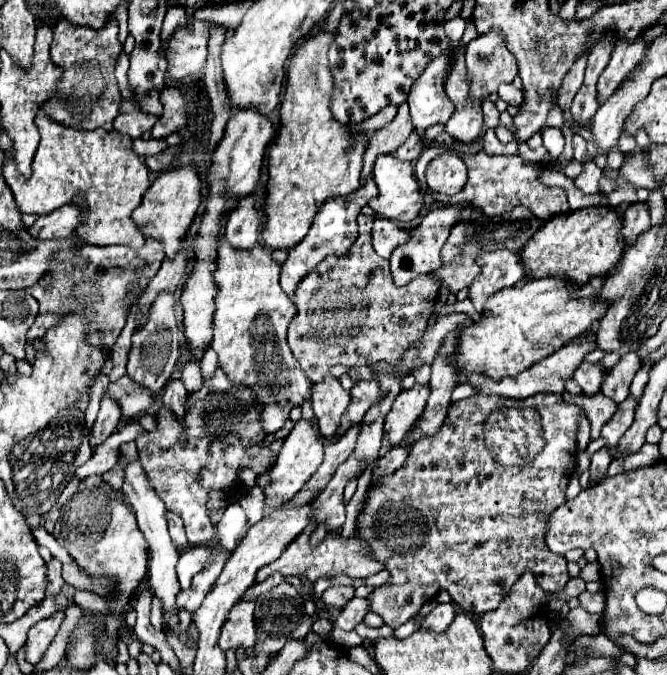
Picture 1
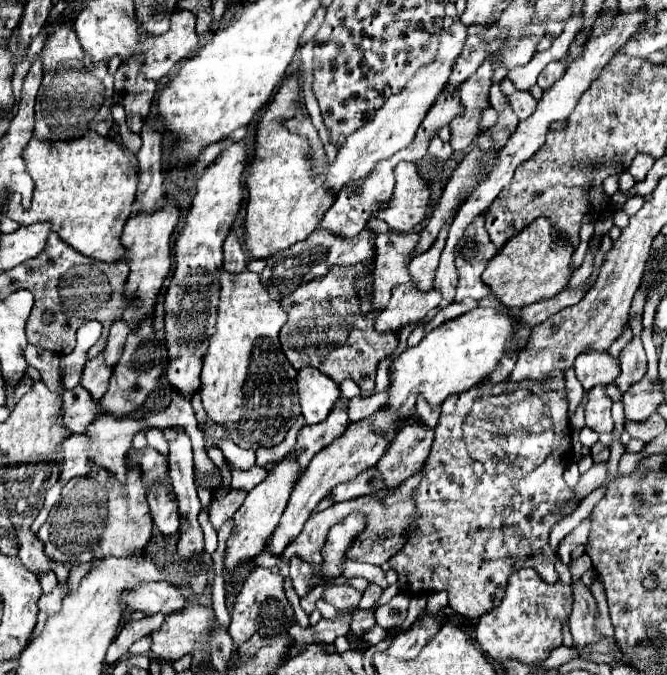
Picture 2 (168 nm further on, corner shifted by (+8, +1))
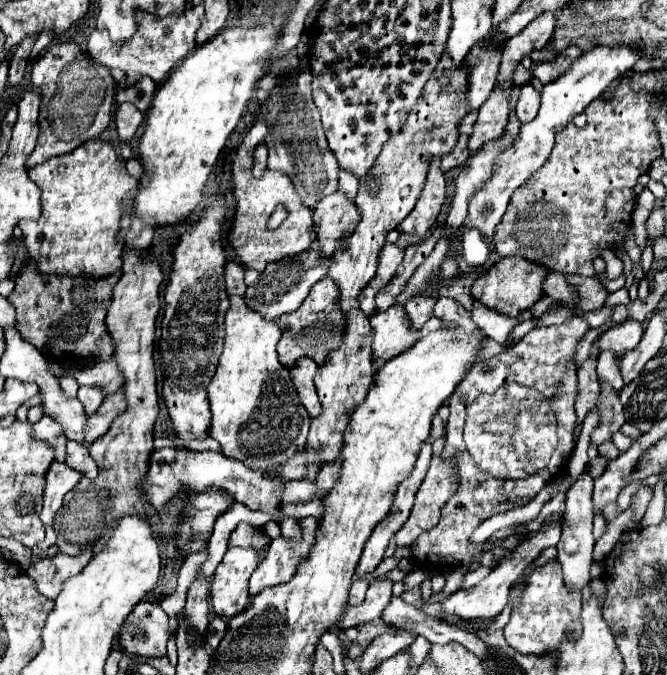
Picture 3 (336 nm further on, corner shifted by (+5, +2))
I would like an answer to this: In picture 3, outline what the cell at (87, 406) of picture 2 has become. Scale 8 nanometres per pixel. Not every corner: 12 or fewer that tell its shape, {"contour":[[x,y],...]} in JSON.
{"contour":[[48,416],[34,424],[34,436],[56,448],[64,462],[66,436],[62,426]]}

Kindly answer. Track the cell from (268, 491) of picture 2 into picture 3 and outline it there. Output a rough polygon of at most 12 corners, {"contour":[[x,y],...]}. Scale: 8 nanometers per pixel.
{"contour":[[268,546],[228,548],[210,584],[216,614],[248,606],[248,578]]}

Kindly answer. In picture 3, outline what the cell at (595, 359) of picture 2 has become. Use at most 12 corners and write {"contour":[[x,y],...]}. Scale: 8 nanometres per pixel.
{"contour":[[636,320],[606,330],[600,352],[614,356],[636,348],[644,328]]}

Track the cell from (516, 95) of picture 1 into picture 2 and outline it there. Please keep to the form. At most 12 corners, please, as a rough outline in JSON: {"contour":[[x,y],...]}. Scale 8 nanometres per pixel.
{"contour":[[505,83],[505,91],[515,115],[523,121],[533,115],[537,99],[513,89]]}

